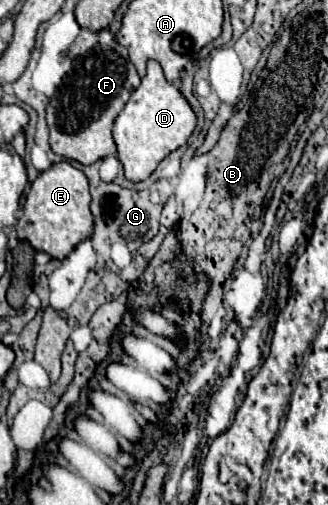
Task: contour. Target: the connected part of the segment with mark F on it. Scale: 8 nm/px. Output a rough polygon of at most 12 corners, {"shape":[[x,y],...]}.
{"shape":[[97,44],[47,106],[51,150],[115,154],[113,122],[139,82],[125,46]]}

